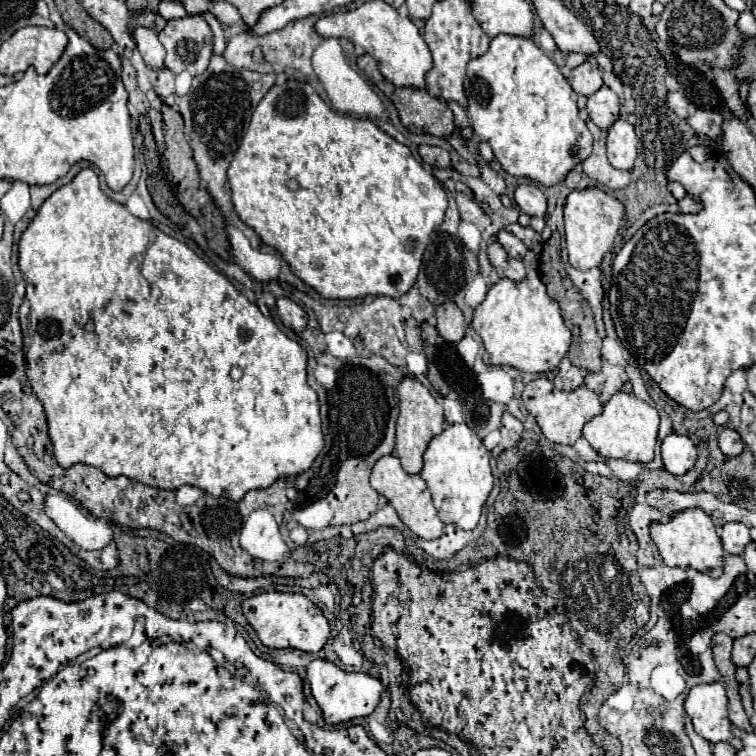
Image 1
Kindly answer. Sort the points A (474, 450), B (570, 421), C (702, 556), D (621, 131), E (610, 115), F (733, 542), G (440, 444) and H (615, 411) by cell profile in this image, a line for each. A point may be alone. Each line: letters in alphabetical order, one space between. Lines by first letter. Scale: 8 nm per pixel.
A G
B
C
D
E
F
H

